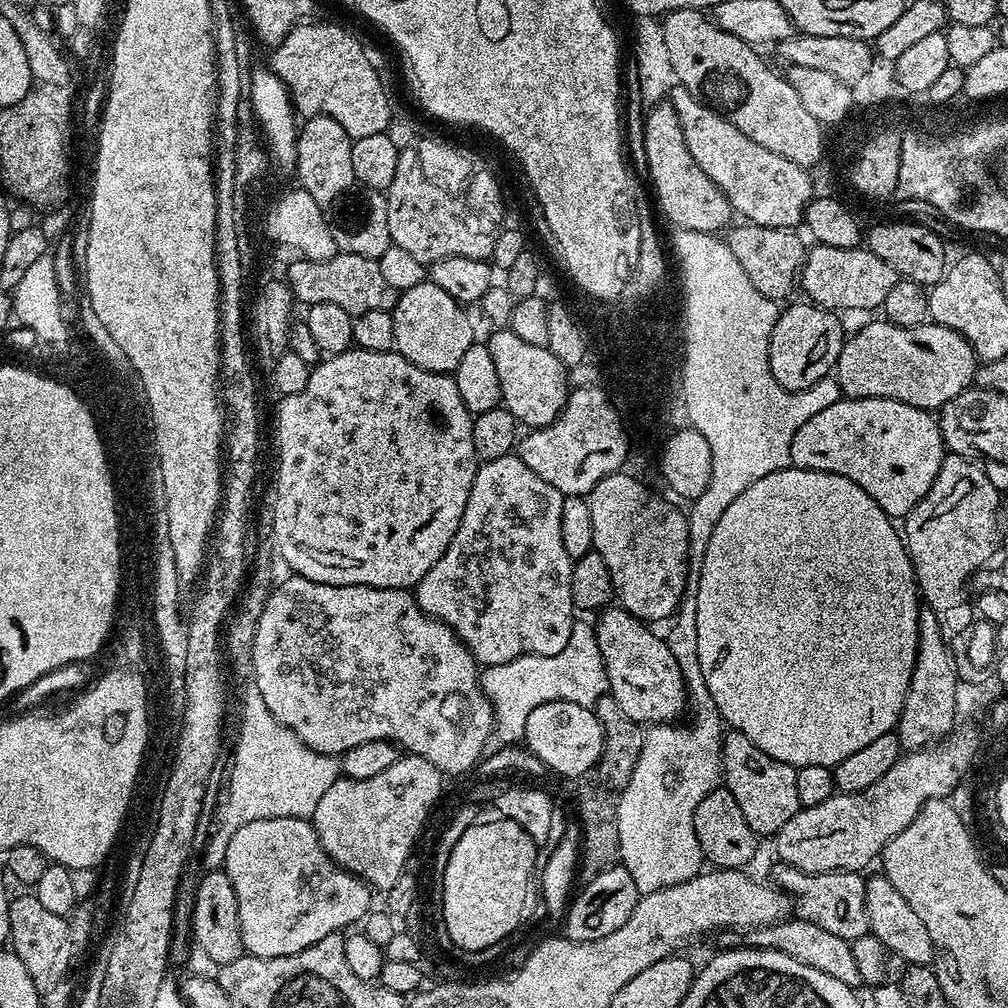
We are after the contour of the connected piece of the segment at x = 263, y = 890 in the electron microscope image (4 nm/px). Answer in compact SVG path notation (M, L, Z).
M299 816L246 822L246 826L234 830L234 838L230 838L230 846L226 846L222 870L230 878L238 898L238 922L244 951L258 958L269 960L298 954L326 938L326 934L347 929L352 926L347 924L355 920L356 923L363 921L373 907L373 889L360 877L339 868L322 850L311 823Z

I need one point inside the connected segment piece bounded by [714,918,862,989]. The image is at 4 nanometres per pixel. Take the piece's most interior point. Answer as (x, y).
(813, 946)

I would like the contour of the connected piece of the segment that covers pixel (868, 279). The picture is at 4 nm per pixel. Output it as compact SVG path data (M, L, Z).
M816 244L807 249L804 263L800 265L798 273L799 287L804 287L804 292L809 301L819 304L821 308L841 310L846 307L856 307L859 310L865 308L876 309L883 305L886 294L890 294L890 286L894 286L898 279L898 273L882 258L878 258L864 246L854 248L835 248L825 244Z

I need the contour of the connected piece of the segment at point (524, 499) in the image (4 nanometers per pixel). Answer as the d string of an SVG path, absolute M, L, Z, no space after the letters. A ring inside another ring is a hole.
M509 454L502 458L483 461L476 469L474 486L470 490L470 498L466 502L466 510L462 514L462 522L458 526L458 534L454 534L446 554L442 554L442 558L438 558L438 562L434 562L434 566L430 566L430 570L426 570L426 574L422 574L422 578L416 584L414 595L421 610L451 628L457 638L471 650L477 665L508 663L512 659L526 654L553 656L566 646L566 642L570 642L574 623L574 617L572 617L574 605L570 590L574 561L570 558L570 554L566 554L566 546L562 546L562 502L564 498L557 488L550 486L550 482L540 478L526 462L520 460L519 455Z

